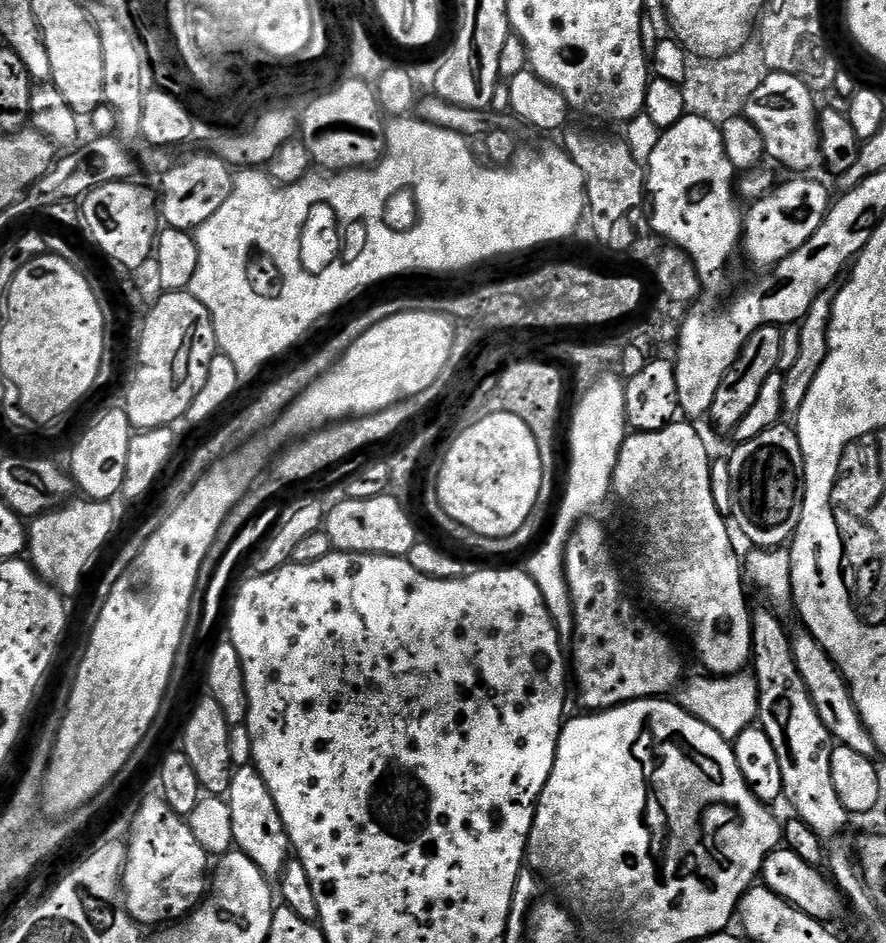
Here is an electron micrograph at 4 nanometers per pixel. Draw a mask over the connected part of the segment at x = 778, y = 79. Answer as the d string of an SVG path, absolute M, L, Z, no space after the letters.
M769 72L762 86L746 102L743 115L758 126L769 161L777 160L792 174L808 174L811 168L821 167L818 100L806 82L794 78L794 74Z

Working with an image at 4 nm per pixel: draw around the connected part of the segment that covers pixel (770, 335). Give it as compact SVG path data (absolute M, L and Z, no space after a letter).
M767 324L754 334L742 346L734 366L722 378L722 386L718 386L718 394L714 394L714 406L710 406L708 416L722 431L731 433L750 414L750 409L754 407L754 402L758 402L758 394L762 394L762 386L766 383L766 378L774 374L780 367L780 355L782 354L783 331L777 325Z

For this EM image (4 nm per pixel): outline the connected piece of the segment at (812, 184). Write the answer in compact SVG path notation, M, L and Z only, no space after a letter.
M788 178L785 182L777 183L771 192L747 209L742 229L742 252L748 255L748 260L760 270L771 270L782 258L794 254L798 246L806 246L810 238L814 238L814 230L822 226L830 207L828 188L820 180L812 178Z

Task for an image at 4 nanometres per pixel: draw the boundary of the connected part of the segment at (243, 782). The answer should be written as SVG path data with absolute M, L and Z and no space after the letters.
M240 766L233 771L226 799L233 820L235 847L244 852L264 876L279 877L284 871L284 863L290 859L288 835L278 814L278 806L255 766Z

